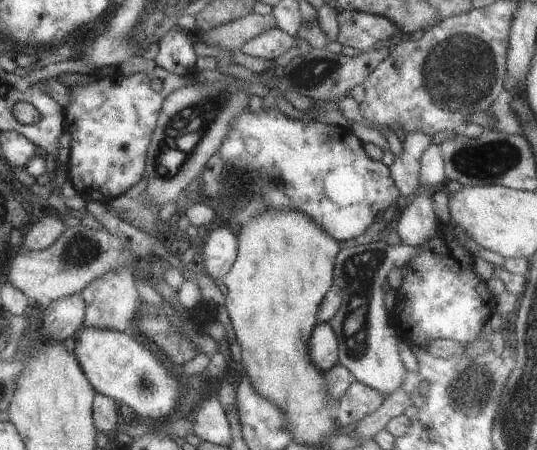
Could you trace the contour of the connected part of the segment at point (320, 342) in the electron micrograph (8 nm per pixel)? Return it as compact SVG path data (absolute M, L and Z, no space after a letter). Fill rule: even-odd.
M328 322L315 325L307 339L309 361L317 369L325 370L337 364L337 335Z

